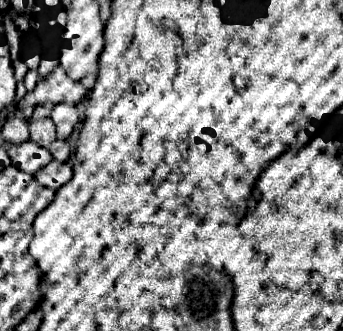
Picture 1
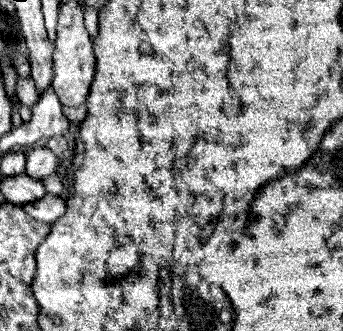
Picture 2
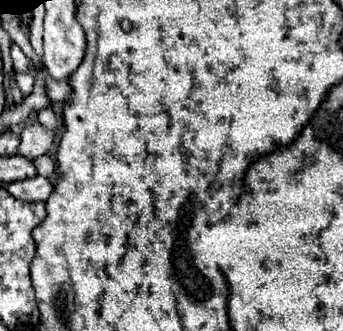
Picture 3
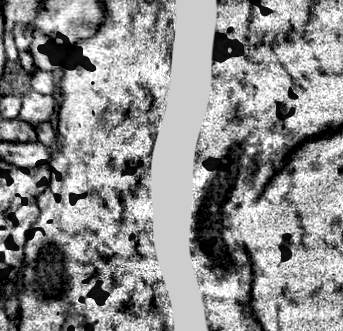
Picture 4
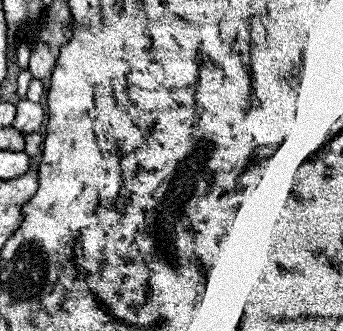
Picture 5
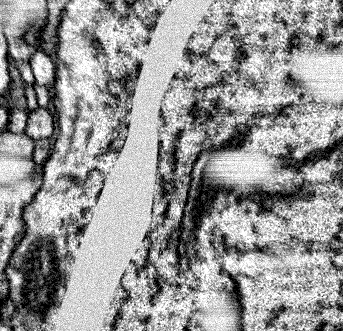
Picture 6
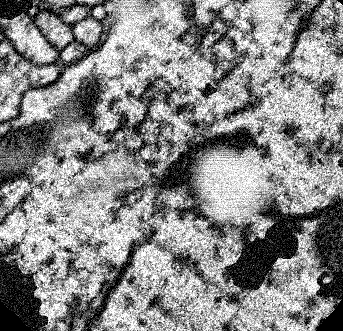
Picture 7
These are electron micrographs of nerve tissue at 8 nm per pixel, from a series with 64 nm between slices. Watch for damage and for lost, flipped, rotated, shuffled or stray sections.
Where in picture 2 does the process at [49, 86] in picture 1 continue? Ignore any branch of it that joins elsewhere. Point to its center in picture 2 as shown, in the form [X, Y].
[48, 120]

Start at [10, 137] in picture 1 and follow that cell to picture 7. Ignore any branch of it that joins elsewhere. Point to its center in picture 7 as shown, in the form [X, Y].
[76, 13]

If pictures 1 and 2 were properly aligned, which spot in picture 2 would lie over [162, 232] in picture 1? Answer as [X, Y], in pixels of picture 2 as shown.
[163, 260]

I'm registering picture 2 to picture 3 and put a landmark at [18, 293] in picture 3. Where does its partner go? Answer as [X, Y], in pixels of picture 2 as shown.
[20, 311]

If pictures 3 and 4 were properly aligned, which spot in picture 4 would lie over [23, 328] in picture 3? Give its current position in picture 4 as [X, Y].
[7, 294]

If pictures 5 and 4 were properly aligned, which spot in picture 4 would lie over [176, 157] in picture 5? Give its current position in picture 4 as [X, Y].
[223, 141]

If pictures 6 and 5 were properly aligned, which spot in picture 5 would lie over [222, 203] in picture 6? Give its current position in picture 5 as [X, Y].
[203, 194]

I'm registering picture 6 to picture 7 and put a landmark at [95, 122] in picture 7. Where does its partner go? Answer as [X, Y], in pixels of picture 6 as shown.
[86, 187]

